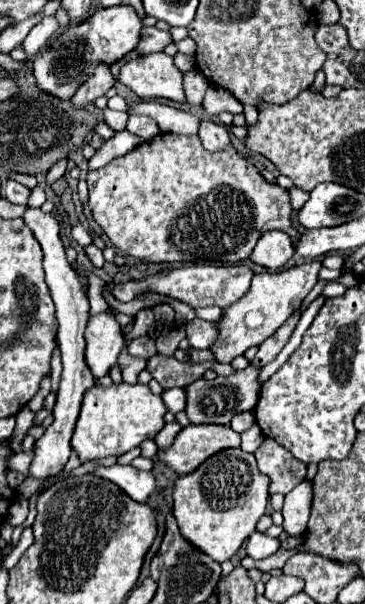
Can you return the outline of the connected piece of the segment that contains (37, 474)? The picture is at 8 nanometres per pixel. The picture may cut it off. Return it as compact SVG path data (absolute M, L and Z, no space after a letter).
M28 208L24 214L24 222L30 226L30 230L34 232L34 238L40 242L42 252L44 252L44 272L46 272L46 284L50 288L52 300L56 304L56 318L58 318L58 346L62 352L62 380L60 380L60 388L58 388L58 398L56 398L56 406L54 406L54 422L46 428L46 432L42 434L42 438L36 440L34 444L34 460L30 464L28 470L28 478L38 478L38 480L46 480L52 474L58 474L64 470L64 466L70 458L70 440L72 432L74 432L74 424L80 412L80 402L82 402L82 394L94 386L94 376L90 372L90 368L84 362L84 328L88 324L88 298L82 292L82 286L78 282L78 278L74 276L72 266L66 262L66 254L64 254L64 244L60 240L60 226L56 222L56 218L52 214L44 214L40 208Z

